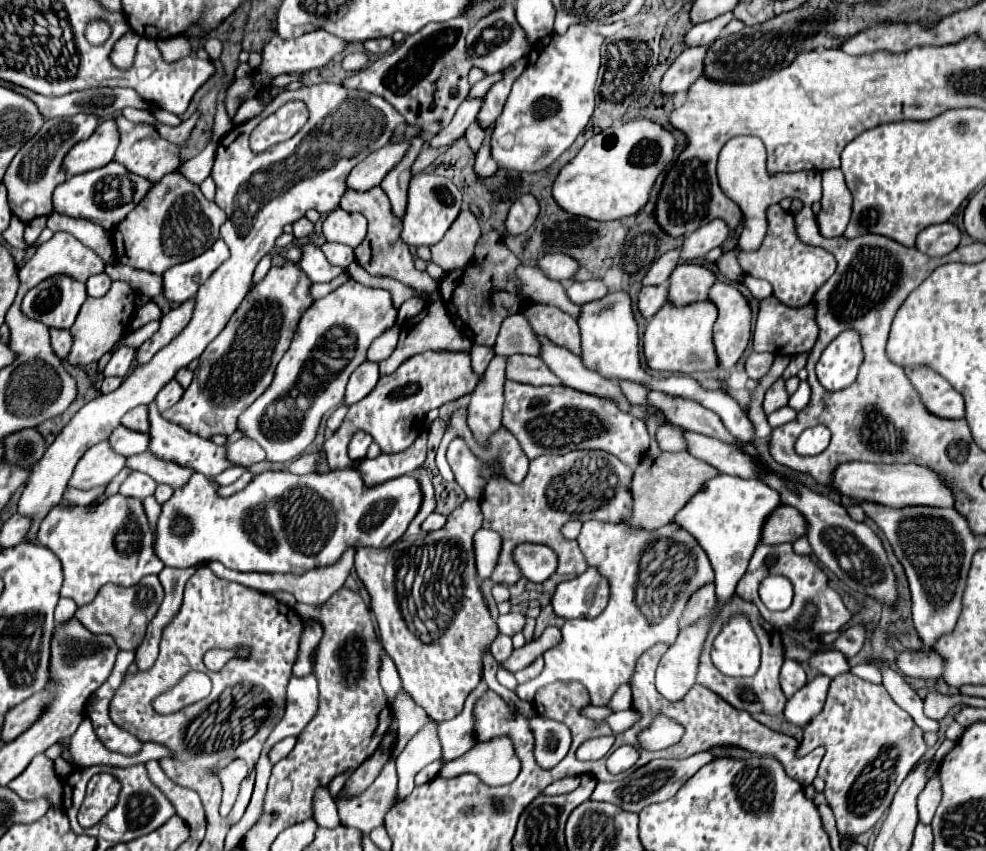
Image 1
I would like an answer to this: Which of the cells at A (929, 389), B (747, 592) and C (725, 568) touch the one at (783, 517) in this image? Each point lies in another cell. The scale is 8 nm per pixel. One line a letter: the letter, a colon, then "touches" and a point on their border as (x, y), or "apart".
A: apart
B: touches (776, 544)
C: touches (765, 522)

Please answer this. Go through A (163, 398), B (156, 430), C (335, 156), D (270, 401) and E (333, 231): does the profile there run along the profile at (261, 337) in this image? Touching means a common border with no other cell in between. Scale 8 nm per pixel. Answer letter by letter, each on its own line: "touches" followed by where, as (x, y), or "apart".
A: touches (175, 402)
B: touches (184, 427)
C: touches (226, 323)
D: touches (278, 363)
E: apart

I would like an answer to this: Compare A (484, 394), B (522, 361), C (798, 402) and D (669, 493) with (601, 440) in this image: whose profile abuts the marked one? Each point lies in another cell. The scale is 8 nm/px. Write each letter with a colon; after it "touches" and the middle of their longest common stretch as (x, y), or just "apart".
A: touches (503, 402)
B: touches (533, 384)
C: apart
D: touches (649, 444)

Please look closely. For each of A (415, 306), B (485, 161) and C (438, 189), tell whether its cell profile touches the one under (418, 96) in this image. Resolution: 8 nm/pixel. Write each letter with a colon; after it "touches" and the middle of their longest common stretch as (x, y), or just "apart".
A: apart
B: apart
C: apart

